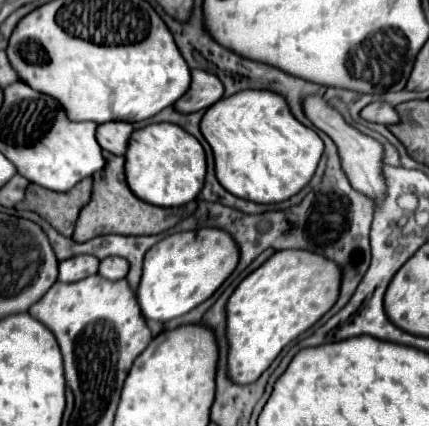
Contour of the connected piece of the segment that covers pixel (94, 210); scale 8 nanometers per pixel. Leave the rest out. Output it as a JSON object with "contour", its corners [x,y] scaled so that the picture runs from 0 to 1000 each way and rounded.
{"contour":[[[245,357],[245,380],[249,380],[245,394],[235,404],[217,408],[212,474],[198,484],[198,493],[189,493],[175,545],[170,545],[170,559],[179,568],[203,568],[203,563],[212,563],[221,554],[240,554],[240,549],[287,549],[287,554],[375,549],[455,498],[455,488],[459,488],[455,474],[422,484],[422,493],[417,493],[417,488],[375,488],[375,484],[357,484],[357,479],[324,469],[291,427],[291,371]]]}

